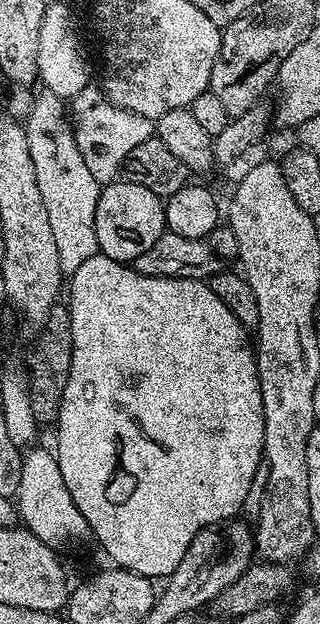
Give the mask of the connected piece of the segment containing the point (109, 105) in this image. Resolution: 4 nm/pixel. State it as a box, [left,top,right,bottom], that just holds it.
[70,86,154,186]

